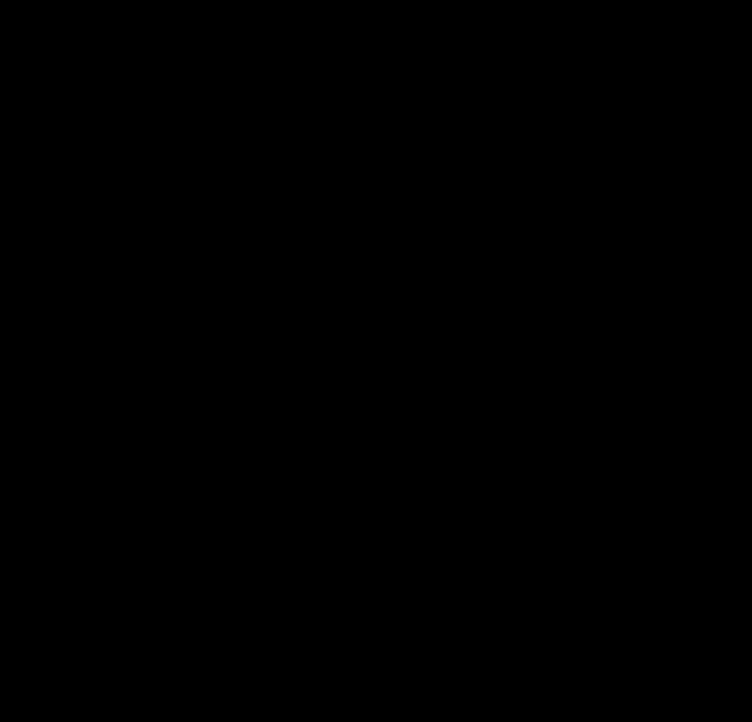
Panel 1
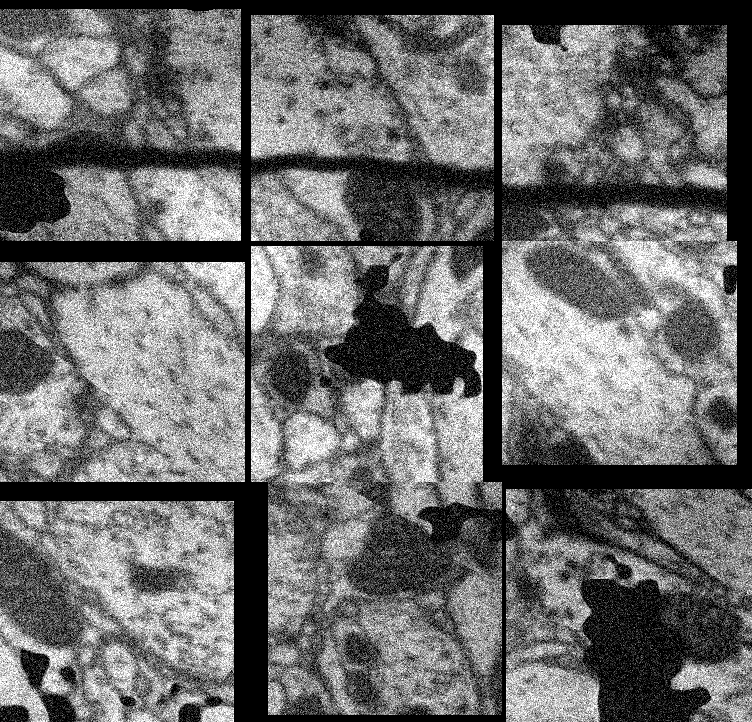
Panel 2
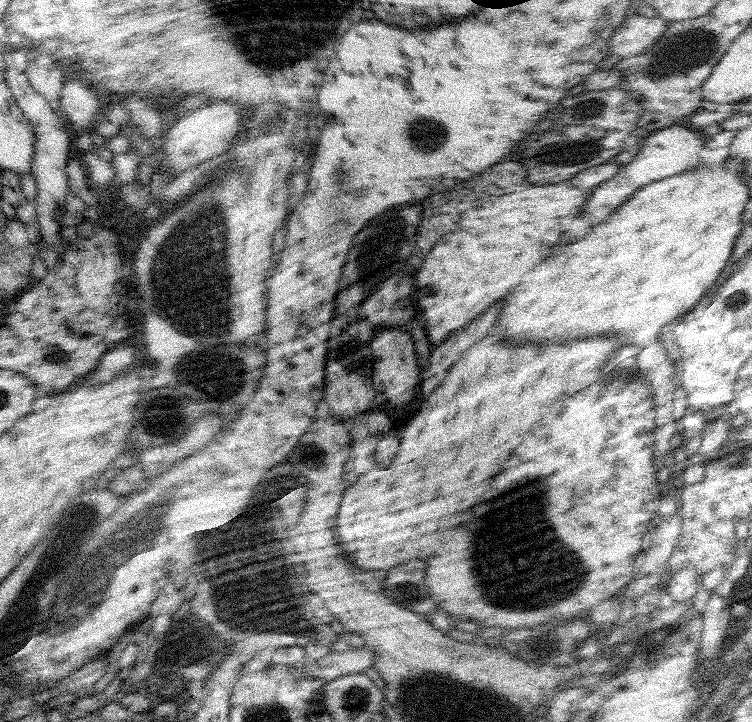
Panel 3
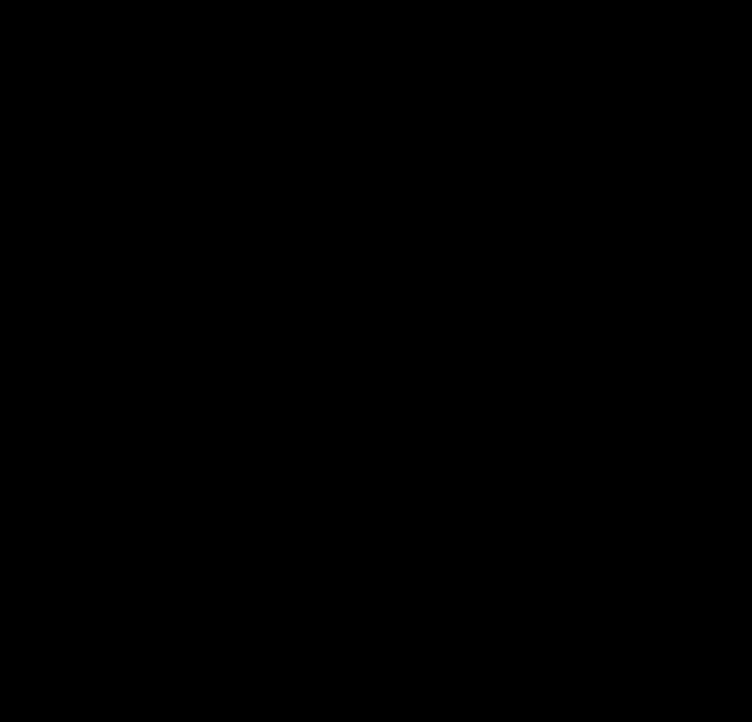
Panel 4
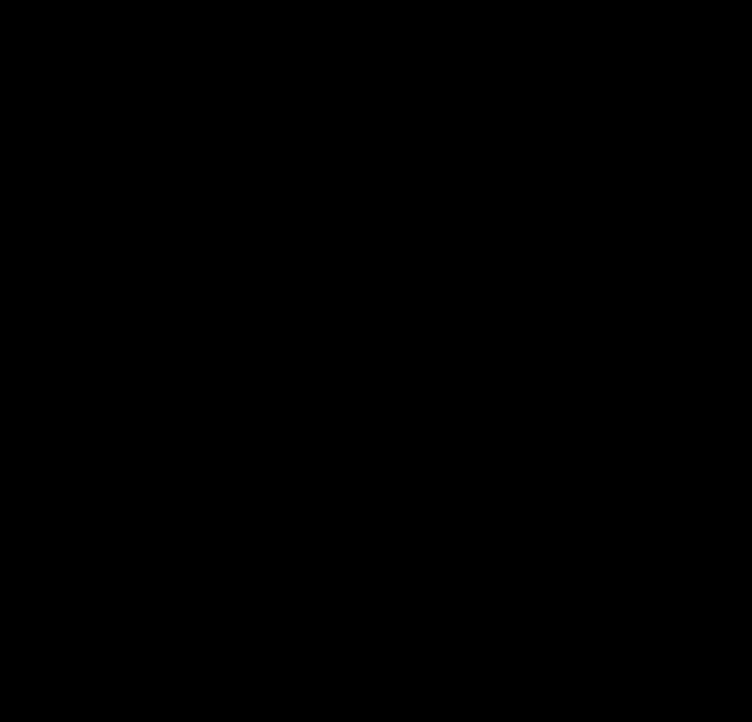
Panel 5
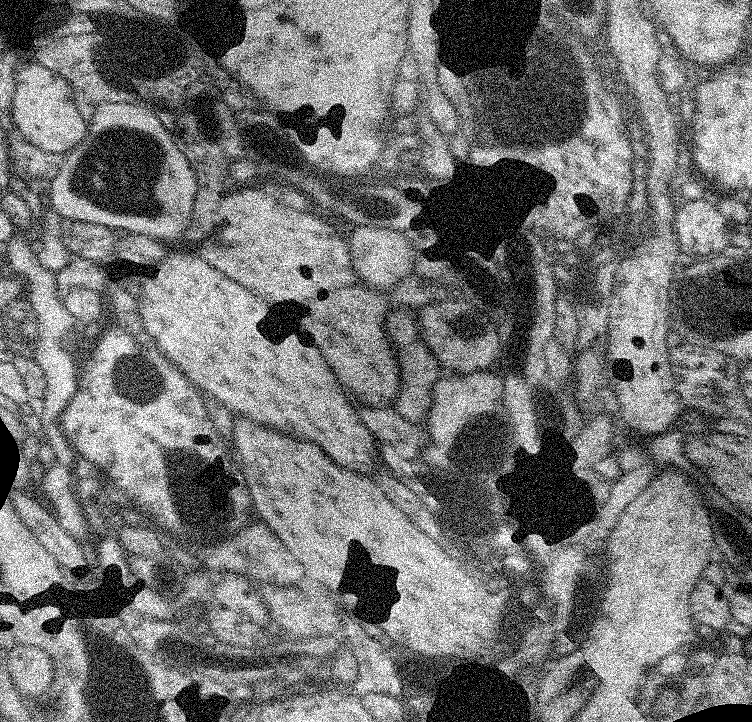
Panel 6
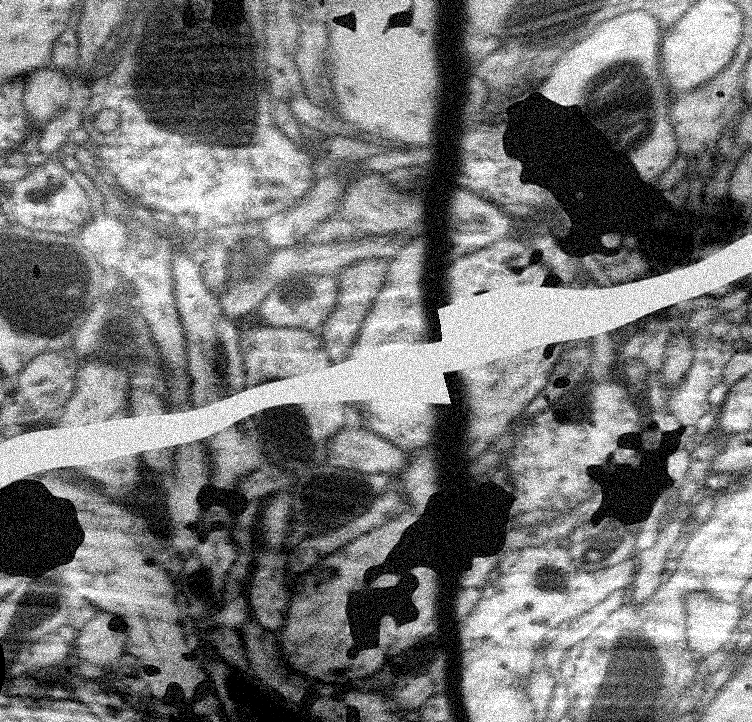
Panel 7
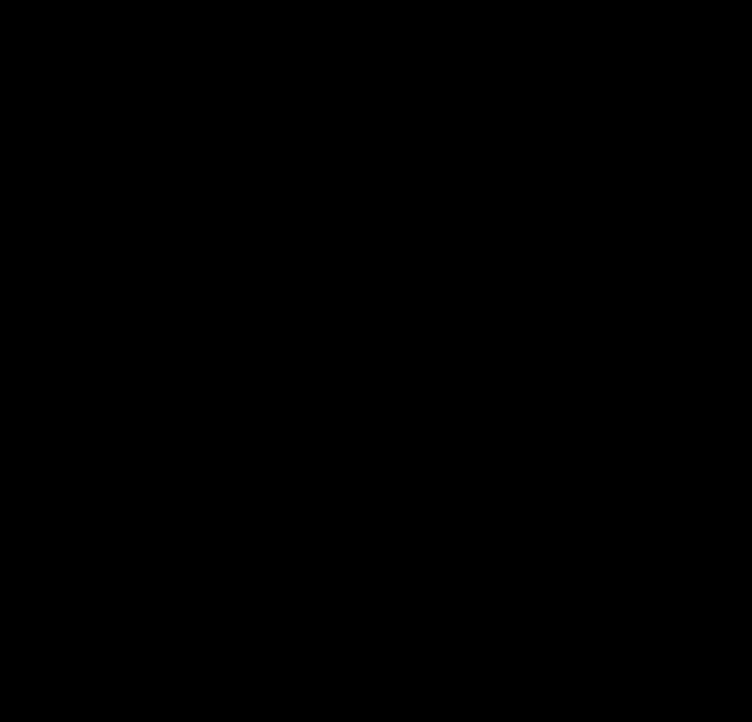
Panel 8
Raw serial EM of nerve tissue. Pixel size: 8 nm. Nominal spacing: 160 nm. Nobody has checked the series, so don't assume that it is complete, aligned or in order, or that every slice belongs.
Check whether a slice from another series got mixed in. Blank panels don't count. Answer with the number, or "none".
none

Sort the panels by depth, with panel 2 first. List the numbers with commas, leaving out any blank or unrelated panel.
2, 3, 6, 7

